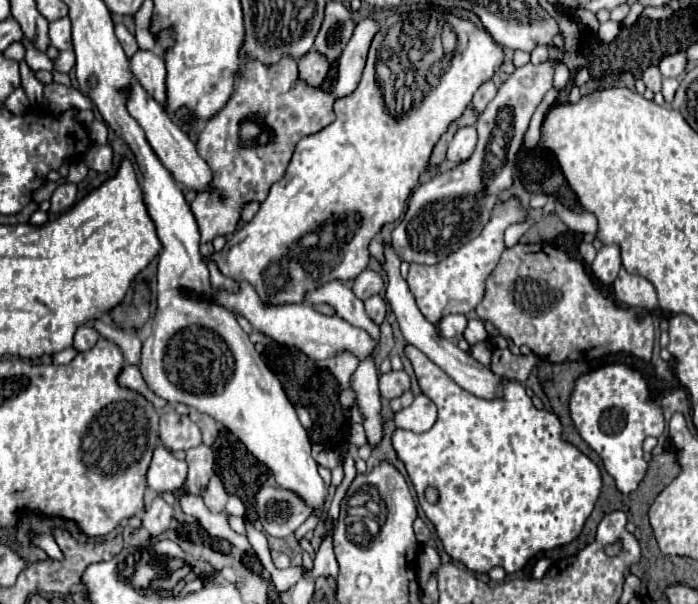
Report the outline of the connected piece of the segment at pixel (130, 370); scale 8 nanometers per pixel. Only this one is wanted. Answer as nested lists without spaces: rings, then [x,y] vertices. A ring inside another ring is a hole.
[[[126,366],[126,368],[120,372],[118,382],[120,382],[122,386],[126,386],[126,388],[132,388],[132,390],[136,390],[136,392],[142,392],[142,396],[146,396],[146,400],[150,400],[150,402],[154,404],[154,408],[158,408],[158,410],[164,408],[164,406],[168,406],[168,402],[166,402],[164,398],[156,396],[156,394],[148,388],[148,384],[144,382],[144,378],[142,378],[142,374],[140,374],[140,370],[138,370],[136,366]]]

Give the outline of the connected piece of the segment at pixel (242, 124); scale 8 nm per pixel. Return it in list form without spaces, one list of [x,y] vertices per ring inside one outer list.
[[[284,56],[270,66],[248,58],[228,104],[218,112],[218,116],[208,120],[196,140],[198,154],[212,170],[214,188],[226,192],[226,204],[222,204],[218,196],[210,196],[210,192],[200,192],[190,204],[202,242],[212,242],[216,236],[232,234],[240,220],[242,206],[252,200],[266,200],[270,186],[284,176],[298,140],[316,134],[334,122],[336,116],[332,104],[332,94],[298,78],[296,58]]]

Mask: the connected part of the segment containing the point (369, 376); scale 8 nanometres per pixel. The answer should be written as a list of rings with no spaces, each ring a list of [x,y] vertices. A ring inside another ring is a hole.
[[[374,356],[360,362],[358,372],[354,372],[354,384],[352,384],[358,406],[362,408],[362,414],[366,416],[366,436],[372,446],[376,446],[382,440],[382,420],[380,420],[380,392],[378,392],[378,370]]]

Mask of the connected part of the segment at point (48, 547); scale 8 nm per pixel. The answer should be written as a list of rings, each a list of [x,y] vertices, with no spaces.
[[[30,534],[30,542],[38,548],[42,548],[50,558],[54,558],[54,560],[62,558],[62,552],[60,552],[60,548],[58,548],[58,544],[54,542],[52,536],[48,536],[48,534]]]

